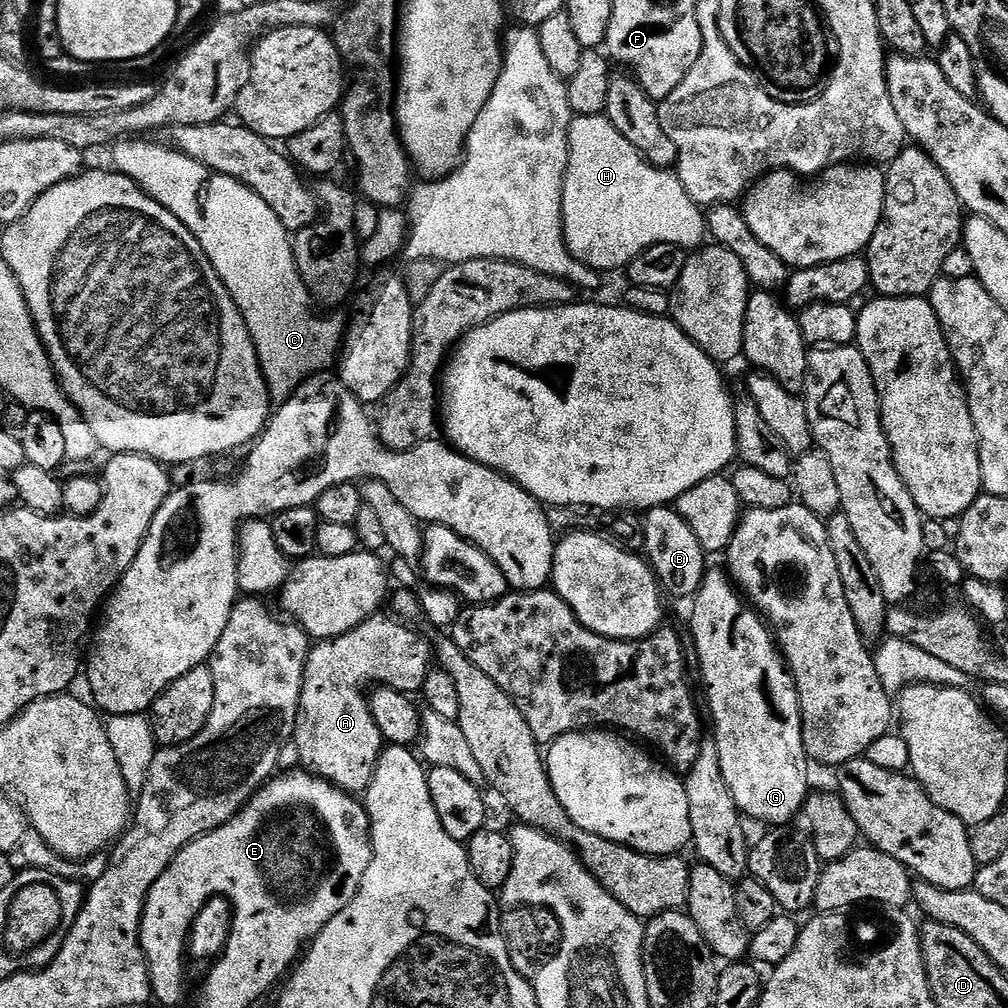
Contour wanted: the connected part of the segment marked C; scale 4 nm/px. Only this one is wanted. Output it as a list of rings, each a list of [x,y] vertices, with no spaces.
[[[125,138],[111,145],[115,171],[133,180],[147,196],[154,198],[154,202],[166,206],[166,210],[170,210],[170,214],[174,214],[174,218],[178,218],[178,222],[185,224],[194,238],[198,238],[206,258],[210,258],[214,266],[223,291],[230,293],[246,322],[264,372],[269,397],[276,402],[288,400],[305,380],[331,369],[328,367],[337,363],[346,335],[345,321],[340,321],[336,314],[316,317],[313,298],[296,269],[290,233],[284,229],[282,222],[278,222],[278,214],[274,214],[274,210],[270,210],[270,206],[266,206],[254,190],[242,186],[242,182],[234,178],[210,171],[202,166],[202,162],[194,162],[194,158],[167,143],[151,144],[148,140],[151,139]]]

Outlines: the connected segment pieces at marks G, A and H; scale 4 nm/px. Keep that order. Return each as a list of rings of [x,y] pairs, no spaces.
[[[709,567],[704,573],[700,589],[696,595],[691,597],[692,604],[692,640],[696,643],[696,660],[700,663],[700,676],[704,679],[704,688],[708,691],[708,708],[712,711],[712,728],[716,749],[718,750],[718,762],[722,762],[722,778],[726,778],[726,786],[730,786],[730,794],[734,798],[737,810],[749,820],[760,820],[766,826],[788,826],[793,823],[792,819],[801,815],[805,800],[810,795],[808,788],[808,767],[810,761],[804,749],[804,739],[802,738],[802,714],[800,713],[800,699],[796,683],[792,677],[792,672],[784,662],[784,657],[780,655],[780,649],[772,635],[771,628],[768,627],[763,616],[755,608],[749,606],[743,595],[732,583],[732,577],[727,571]]]
[[[377,614],[366,618],[366,622],[354,626],[354,630],[346,634],[321,640],[309,647],[300,691],[300,709],[296,715],[294,743],[298,760],[313,776],[330,782],[343,792],[363,794],[368,791],[386,741],[378,730],[378,722],[374,722],[374,714],[370,714],[366,693],[373,686],[393,688],[405,694],[416,694],[423,689],[426,674],[434,667],[434,648],[430,640],[419,636],[416,631],[415,627],[391,614]]]
[[[604,114],[575,117],[568,128],[568,169],[564,175],[562,210],[566,246],[576,260],[601,274],[615,268],[627,269],[632,260],[650,246],[673,244],[685,250],[695,250],[706,240],[705,213],[701,205],[686,194],[680,177],[675,171],[655,168],[645,162],[642,154],[638,154],[638,150],[614,130]]]

